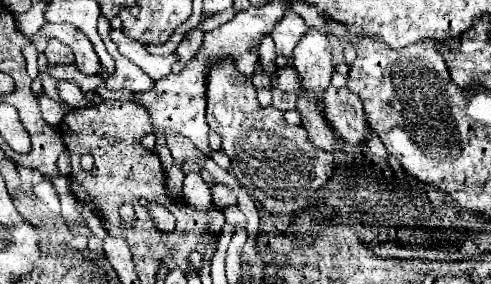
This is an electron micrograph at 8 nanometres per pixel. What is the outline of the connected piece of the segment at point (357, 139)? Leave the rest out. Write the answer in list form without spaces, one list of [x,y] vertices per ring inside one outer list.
[[[330,86],[324,92],[324,108],[326,108],[326,120],[332,124],[332,128],[350,144],[366,142],[370,136],[370,126],[362,108],[362,100],[350,92],[346,86],[334,88]]]

